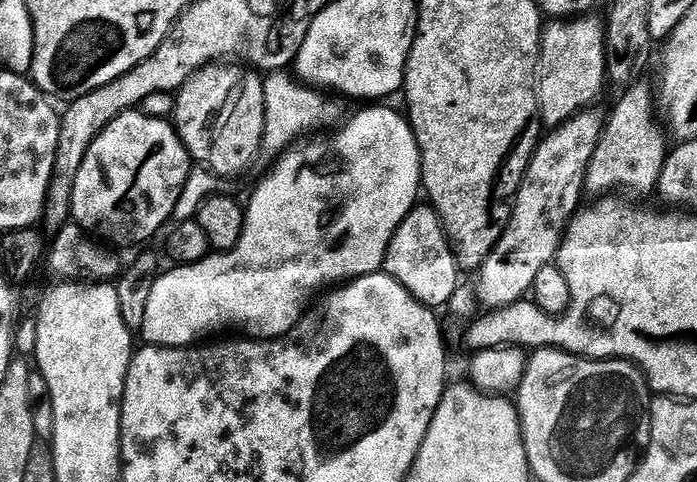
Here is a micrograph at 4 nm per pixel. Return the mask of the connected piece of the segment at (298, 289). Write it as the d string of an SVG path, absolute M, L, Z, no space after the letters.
M364 106L364 109L349 122L339 129L340 133L332 140L332 152L340 159L340 168L331 172L328 168L311 168L308 165L308 156L304 152L289 150L275 161L276 169L257 186L252 192L252 197L246 200L244 214L244 229L242 236L229 252L216 252L204 257L196 264L182 264L173 267L173 272L160 276L156 281L151 281L146 292L146 299L140 318L139 335L144 335L143 343L157 348L187 348L203 341L211 332L224 332L220 334L239 334L244 338L254 340L277 340L285 336L297 322L304 317L313 303L312 295L315 292L323 293L333 286L343 285L350 280L357 280L360 276L368 276L371 272L381 271L384 267L384 256L388 253L388 243L392 240L396 228L412 211L417 203L416 195L422 192L422 177L420 175L420 147L416 136L412 133L412 126L403 115L400 116L392 108L376 108L380 106Z

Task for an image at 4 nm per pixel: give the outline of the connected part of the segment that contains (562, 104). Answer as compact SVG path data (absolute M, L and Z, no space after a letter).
M580 14L575 18L560 18L555 22L557 24L552 24L543 29L542 35L540 37L540 59L538 61L538 107L539 107L539 115L541 117L546 118L549 116L550 119L556 120L552 122L563 122L568 119L570 116L575 116L577 113L581 111L588 104L588 97L592 96L592 93L597 88L597 85L600 81L601 72L606 70L605 65L605 21L603 19L594 16L596 14Z

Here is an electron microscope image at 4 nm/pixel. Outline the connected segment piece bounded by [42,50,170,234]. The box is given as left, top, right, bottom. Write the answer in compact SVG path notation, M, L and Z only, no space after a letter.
M164 50L158 60L152 55L128 71L127 74L120 76L115 82L107 84L98 91L88 92L84 96L77 97L67 112L65 110L61 117L58 150L55 154L55 174L42 217L42 225L44 224L50 234L60 231L61 227L71 219L74 178L81 168L86 150L91 146L93 139L114 118L123 112L139 107L146 97L158 92L160 84L166 84L168 78L170 76L166 76L166 50Z

